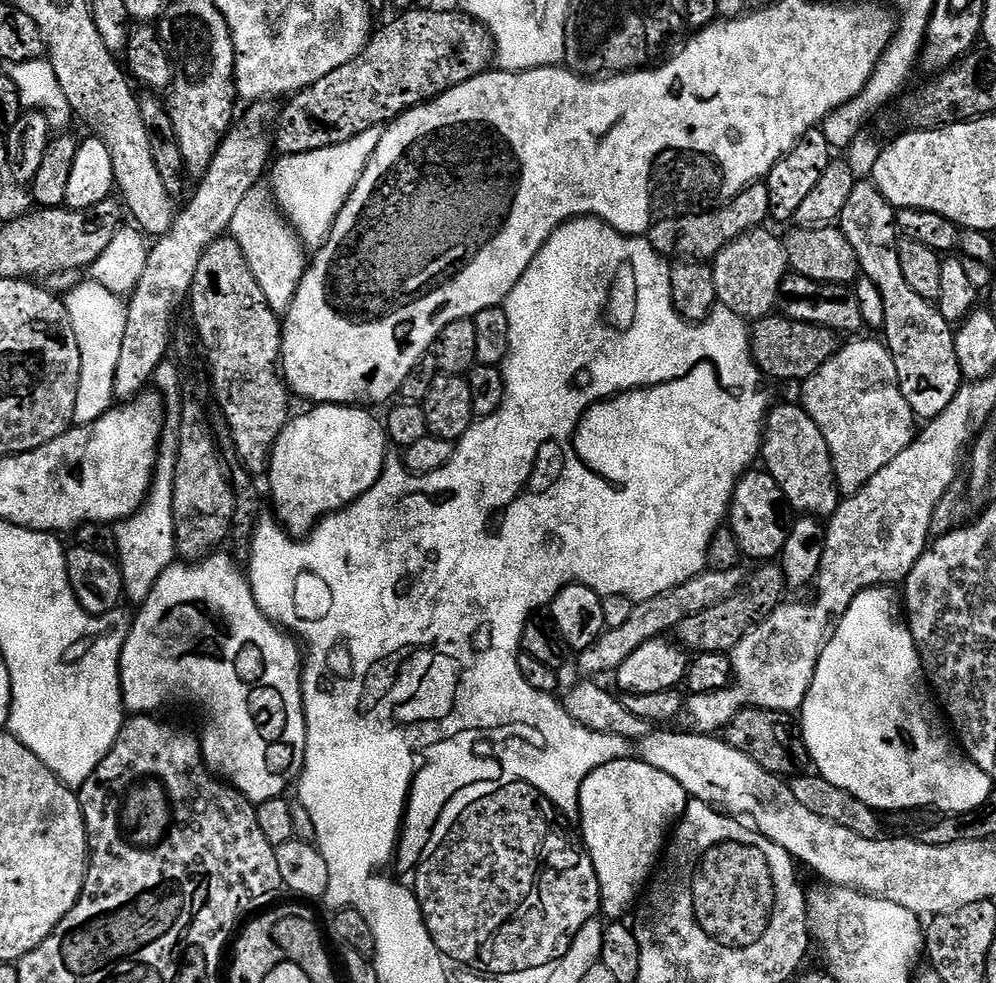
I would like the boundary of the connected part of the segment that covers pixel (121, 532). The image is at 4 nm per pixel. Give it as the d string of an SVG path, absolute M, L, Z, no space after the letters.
M165 482L157 494L149 497L148 503L127 520L115 525L116 552L115 559L120 566L122 592L133 600L136 606L144 603L144 599L154 590L154 582L168 569L178 556L178 525L176 515L172 512L172 485Z

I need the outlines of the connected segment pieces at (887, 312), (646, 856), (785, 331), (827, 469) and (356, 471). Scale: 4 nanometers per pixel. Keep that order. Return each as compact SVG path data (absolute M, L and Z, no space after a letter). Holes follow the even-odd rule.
M904 278L873 282L871 287L882 300L882 340L894 362L895 383L900 387L902 398L906 398L913 417L920 419L921 416L924 422L932 420L950 406L954 394L962 387L953 325L942 318L939 307L915 293Z
M638 758L609 760L584 779L580 786L578 825L580 824L580 832L584 835L583 851L592 859L594 874L598 878L600 906L605 917L620 918L628 907L629 911L637 903L646 881L657 867L658 857L665 847L670 829L683 817L689 803L688 791L674 782L670 774L662 774L662 770L654 770L654 766Z
M783 314L760 317L750 328L752 360L765 377L803 382L813 376L838 350L837 333L822 324L803 324Z
M799 403L771 409L762 428L762 464L780 488L785 505L808 516L831 518L842 499L832 471L832 459L822 430ZM764 460L764 464L763 464Z
M321 404L309 407L305 416L293 415L288 425L280 431L266 465L268 488L272 491L272 504L276 507L275 519L288 527L287 535L292 538L304 538L326 516L340 511L354 501L384 472L384 462L389 459L390 441L385 432L385 425L371 416L364 406L346 404Z

